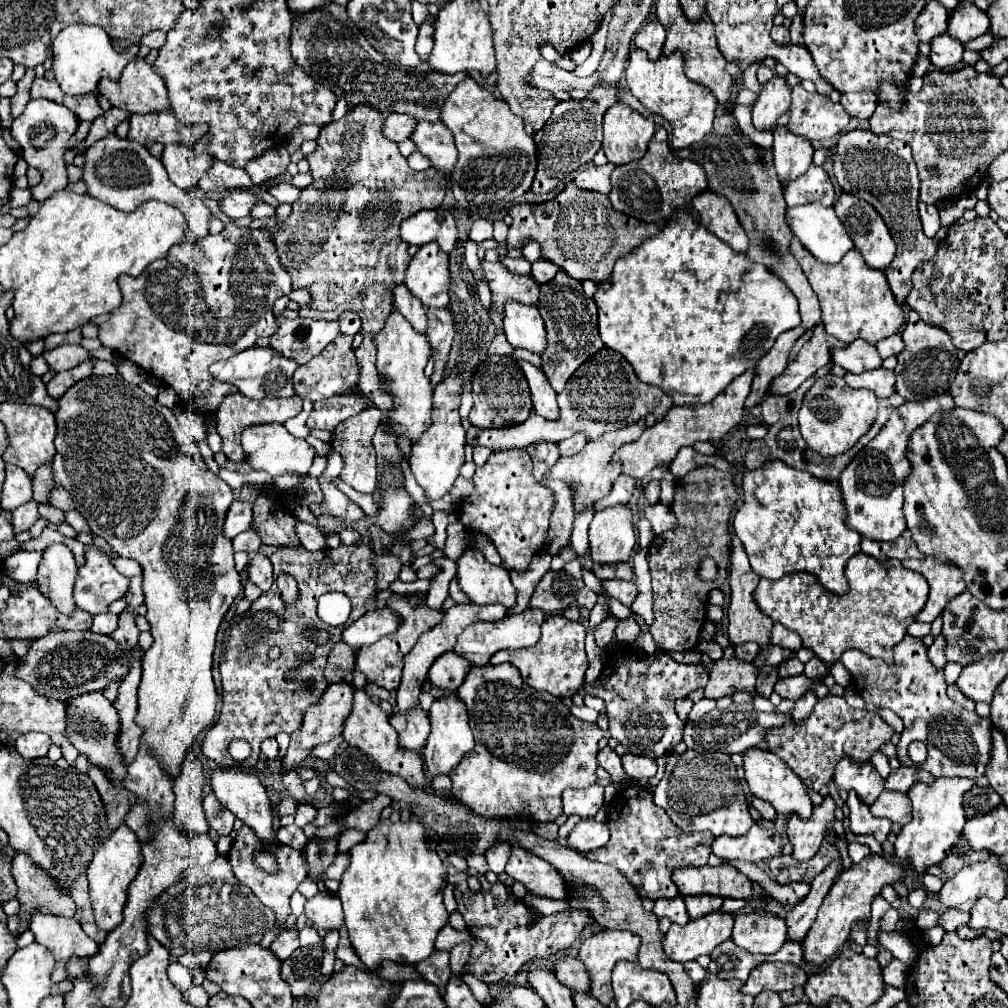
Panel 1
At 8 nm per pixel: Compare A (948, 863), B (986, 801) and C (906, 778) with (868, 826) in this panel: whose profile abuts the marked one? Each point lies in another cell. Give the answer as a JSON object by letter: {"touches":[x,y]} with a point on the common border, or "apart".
{"A":"apart","B":"apart","C":"apart"}

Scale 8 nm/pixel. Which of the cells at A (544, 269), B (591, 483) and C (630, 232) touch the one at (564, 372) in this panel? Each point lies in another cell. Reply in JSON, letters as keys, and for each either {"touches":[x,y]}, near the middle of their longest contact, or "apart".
{"A":{"touches":[550,280]},"B":"apart","C":{"touches":[570,276]}}

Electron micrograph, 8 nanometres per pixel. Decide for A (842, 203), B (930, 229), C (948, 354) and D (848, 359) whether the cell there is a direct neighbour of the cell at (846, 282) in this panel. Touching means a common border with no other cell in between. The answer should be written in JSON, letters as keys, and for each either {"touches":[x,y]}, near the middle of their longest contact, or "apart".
{"A":{"touches":[866,262]},"B":"apart","C":{"touches":[903,322]},"D":{"touches":[856,339]}}

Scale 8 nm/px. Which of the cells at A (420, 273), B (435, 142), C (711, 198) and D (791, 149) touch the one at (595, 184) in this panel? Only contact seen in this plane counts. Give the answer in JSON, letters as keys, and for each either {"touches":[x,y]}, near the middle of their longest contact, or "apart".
{"A":"apart","B":"apart","C":"apart","D":"apart"}

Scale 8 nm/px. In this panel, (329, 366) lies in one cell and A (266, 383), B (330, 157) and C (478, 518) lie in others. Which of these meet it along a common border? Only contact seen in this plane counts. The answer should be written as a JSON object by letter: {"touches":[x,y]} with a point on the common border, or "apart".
{"A":{"touches":[292,381]},"B":{"touches":[358,365]},"C":"apart"}

